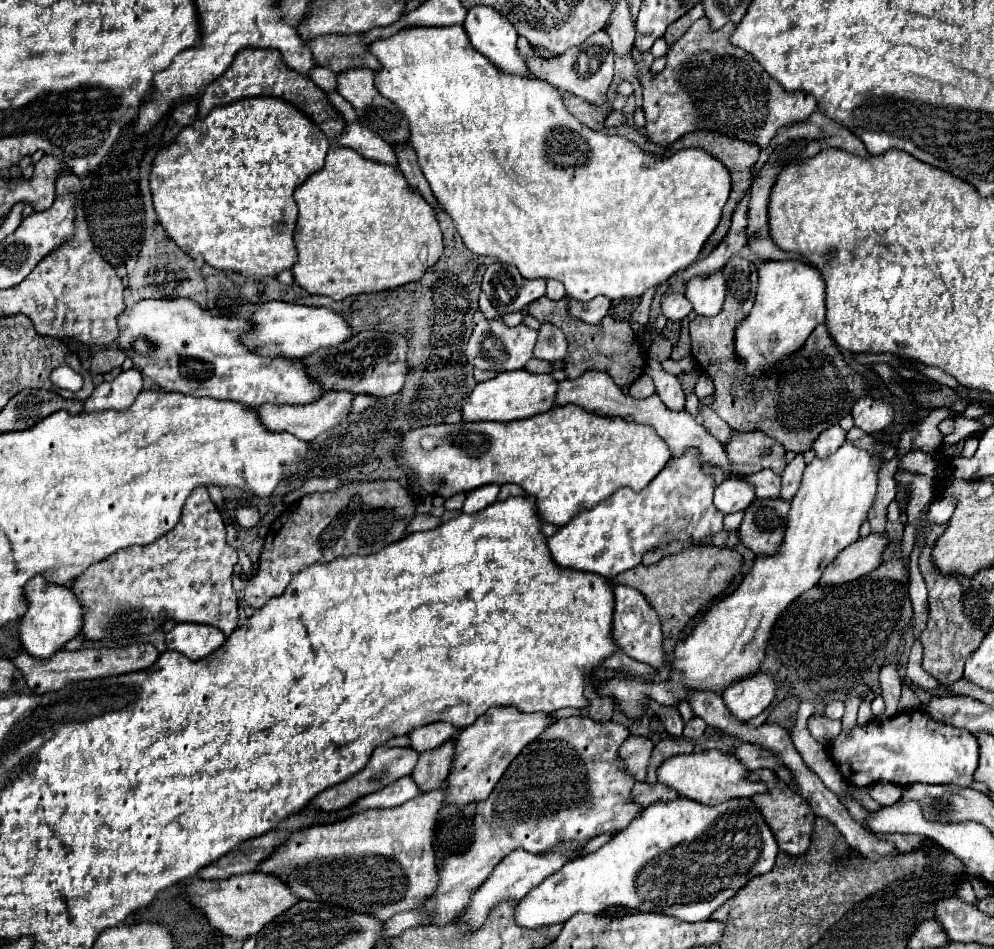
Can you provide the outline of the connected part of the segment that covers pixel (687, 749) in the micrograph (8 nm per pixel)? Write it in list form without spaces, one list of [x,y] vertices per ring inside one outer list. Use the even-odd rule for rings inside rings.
[[[661,740],[655,748],[653,748],[653,758],[649,760],[649,768],[647,768],[647,778],[645,782],[655,784],[657,782],[657,768],[663,760],[675,756],[675,754],[691,754],[693,752],[693,742],[691,740]]]

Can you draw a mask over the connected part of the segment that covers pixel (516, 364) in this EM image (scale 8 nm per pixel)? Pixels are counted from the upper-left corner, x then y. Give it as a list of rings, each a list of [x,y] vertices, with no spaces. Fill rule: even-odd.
[[[481,310],[475,312],[475,328],[473,336],[467,344],[467,362],[479,370],[493,370],[493,372],[505,372],[505,370],[521,370],[525,364],[533,358],[533,346],[537,342],[537,332],[527,328],[525,324],[519,324],[515,328],[509,328],[503,324],[501,318],[485,320]]]

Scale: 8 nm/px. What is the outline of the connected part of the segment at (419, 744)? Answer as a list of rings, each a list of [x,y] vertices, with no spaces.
[[[437,722],[437,724],[427,724],[427,726],[421,726],[421,728],[415,728],[413,732],[409,732],[409,738],[411,738],[413,750],[427,752],[427,750],[435,750],[435,748],[443,746],[445,742],[449,742],[457,734],[459,734],[457,726]]]

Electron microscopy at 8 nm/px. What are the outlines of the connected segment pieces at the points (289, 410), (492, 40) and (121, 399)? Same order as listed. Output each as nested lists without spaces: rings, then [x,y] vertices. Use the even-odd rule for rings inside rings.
[[[327,392],[321,396],[321,400],[315,400],[313,404],[263,404],[261,408],[253,408],[265,428],[271,432],[289,432],[305,442],[315,440],[321,432],[331,430],[337,426],[343,418],[349,416],[353,394],[351,392]]]
[[[473,6],[463,22],[471,44],[501,70],[529,76],[525,60],[517,52],[517,32],[513,24],[491,6]]]
[[[131,368],[127,372],[121,372],[113,382],[103,382],[95,388],[91,398],[83,402],[85,412],[93,410],[125,410],[129,408],[139,392],[143,390],[143,376],[139,370]]]

